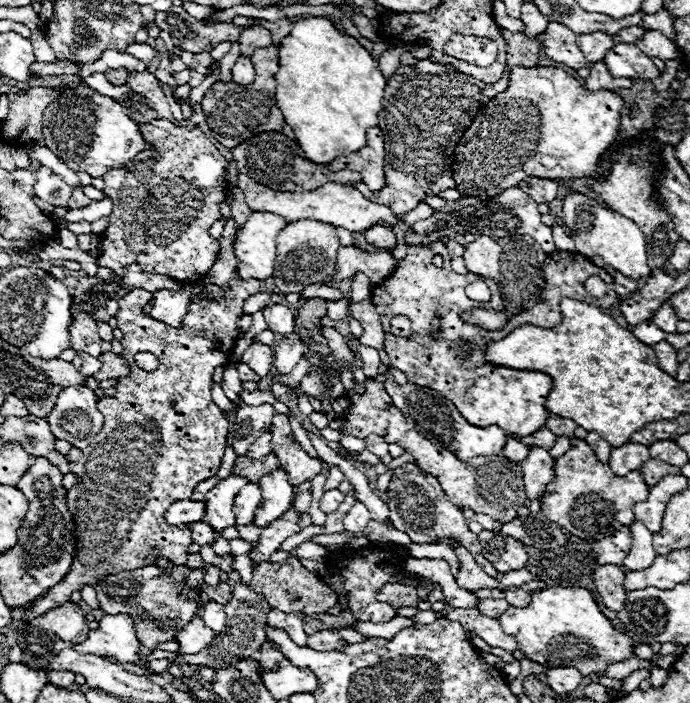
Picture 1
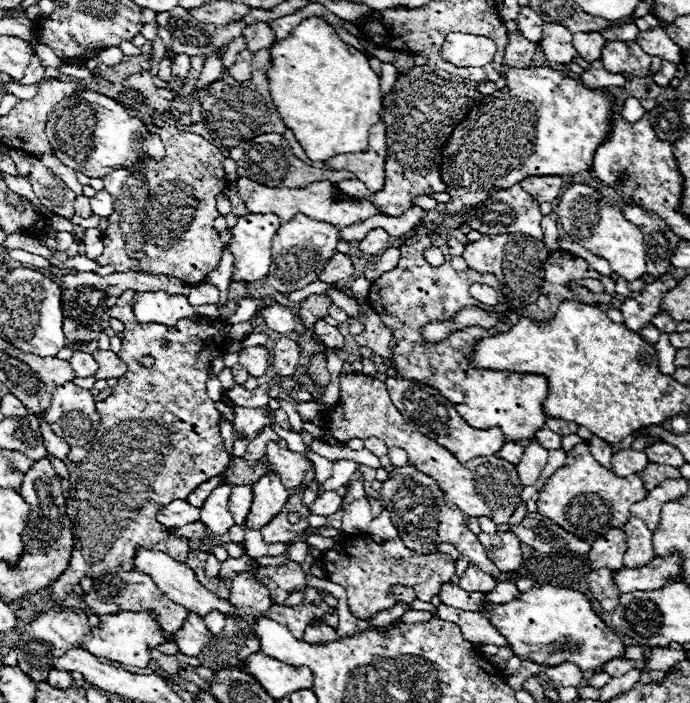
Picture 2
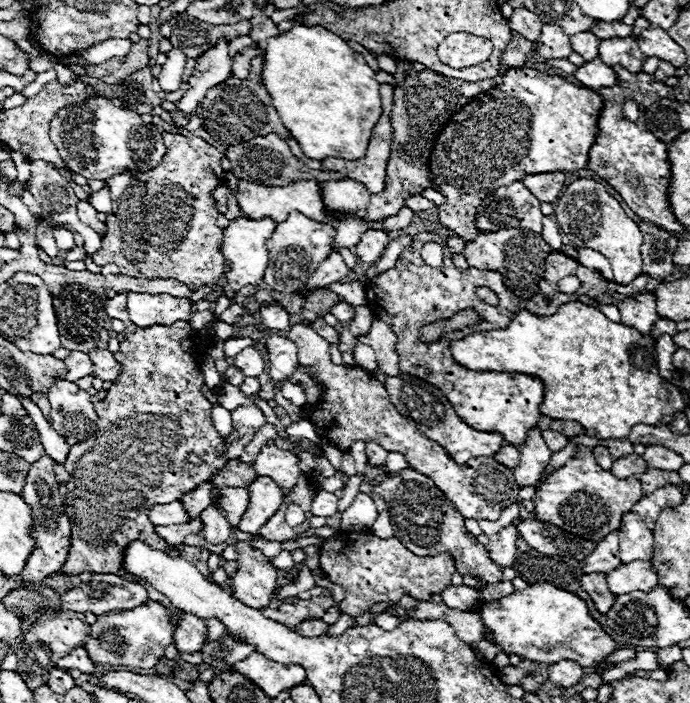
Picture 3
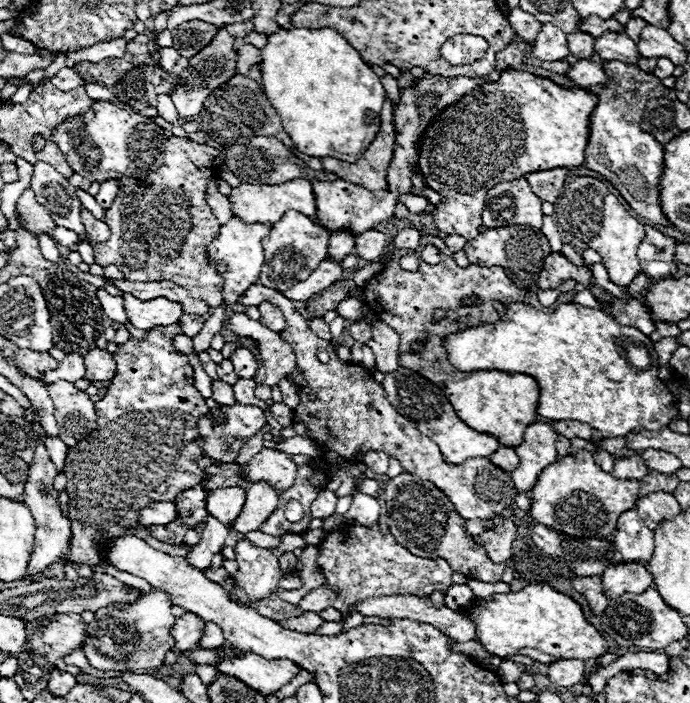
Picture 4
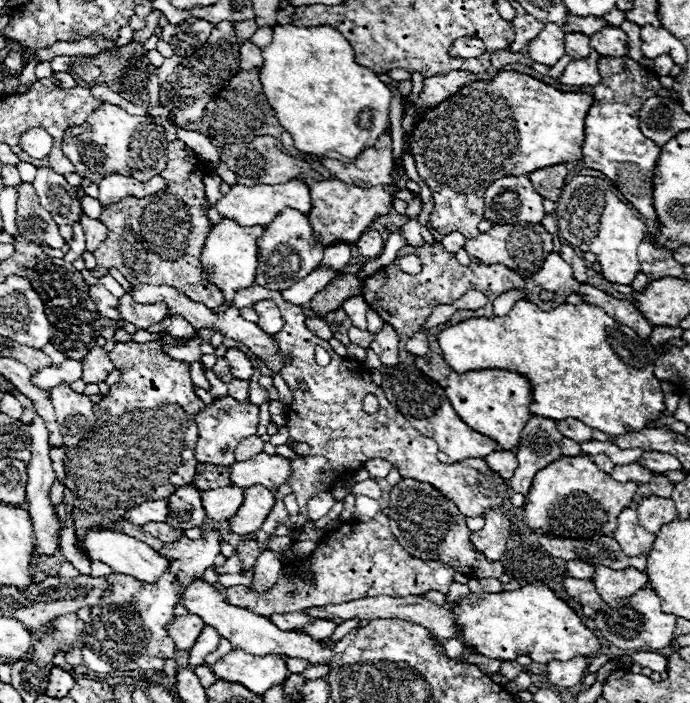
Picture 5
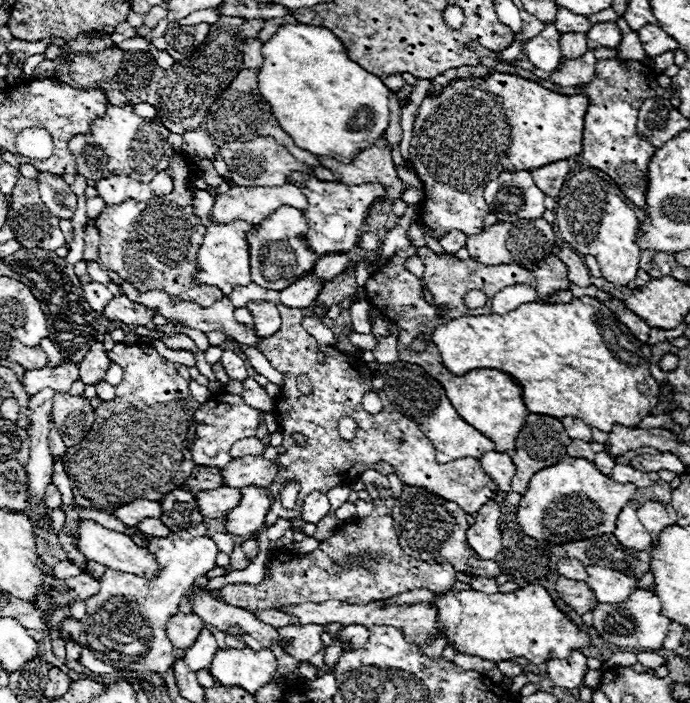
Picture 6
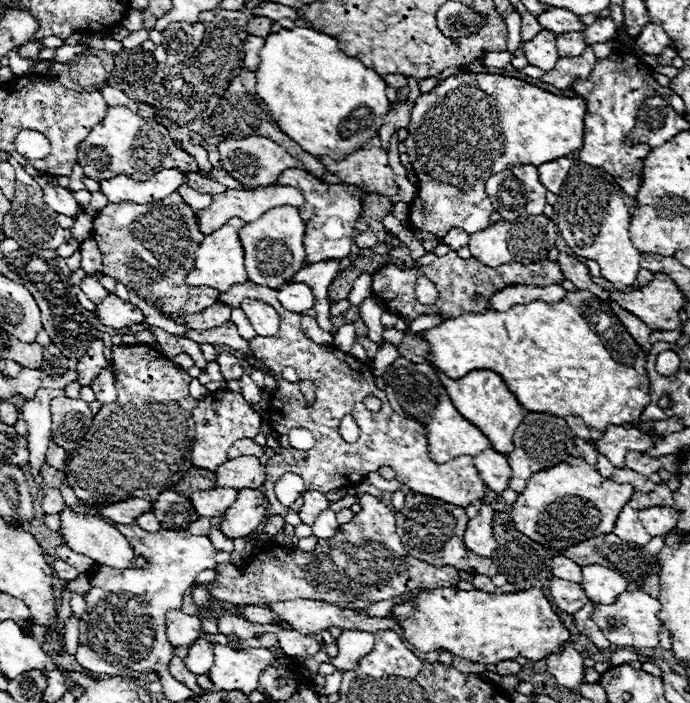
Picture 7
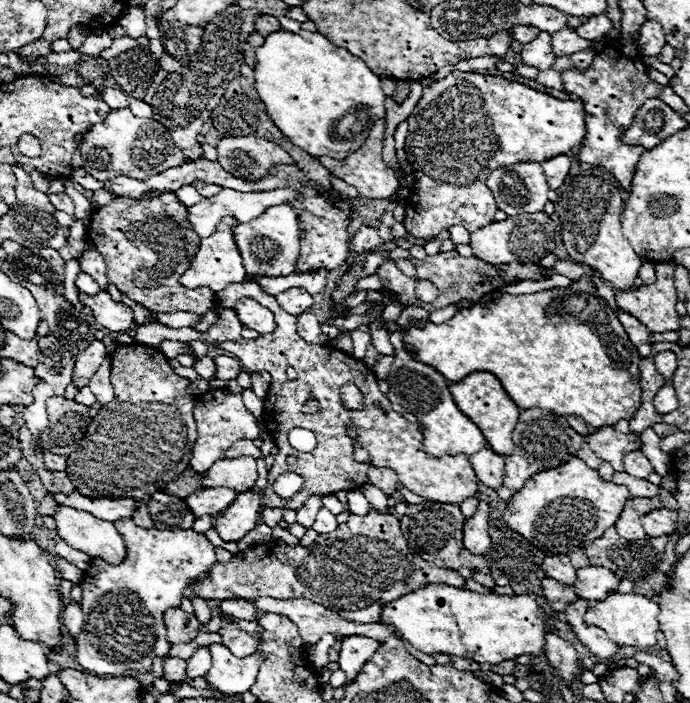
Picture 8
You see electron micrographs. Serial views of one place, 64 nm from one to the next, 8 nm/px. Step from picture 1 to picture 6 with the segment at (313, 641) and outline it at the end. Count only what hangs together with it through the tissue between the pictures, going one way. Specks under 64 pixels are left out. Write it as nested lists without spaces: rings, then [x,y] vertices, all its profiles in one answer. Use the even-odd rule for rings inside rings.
[[[262,610],[262,612],[254,612],[262,622],[274,626],[274,628],[284,628],[290,624],[296,624],[296,618],[292,618],[290,614],[278,612],[278,610]]]

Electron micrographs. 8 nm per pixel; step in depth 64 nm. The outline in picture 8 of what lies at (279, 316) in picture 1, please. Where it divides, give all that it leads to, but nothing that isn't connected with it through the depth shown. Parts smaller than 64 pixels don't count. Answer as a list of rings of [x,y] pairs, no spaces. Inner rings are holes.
[[[242,298],[242,300],[238,300],[234,310],[236,310],[238,320],[240,320],[242,324],[246,324],[248,328],[256,330],[256,332],[262,334],[262,336],[264,336],[264,334],[272,334],[274,328],[276,328],[276,324],[274,324],[274,314],[272,314],[266,306],[258,304],[258,302],[252,300],[252,298]]]

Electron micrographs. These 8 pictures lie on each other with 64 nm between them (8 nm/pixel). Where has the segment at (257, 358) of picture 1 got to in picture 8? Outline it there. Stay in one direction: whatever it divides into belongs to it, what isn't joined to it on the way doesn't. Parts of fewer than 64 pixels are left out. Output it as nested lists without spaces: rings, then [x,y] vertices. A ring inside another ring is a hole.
[[[214,356],[214,362],[216,362],[216,378],[220,380],[236,380],[238,374],[242,372],[238,360],[230,356]]]

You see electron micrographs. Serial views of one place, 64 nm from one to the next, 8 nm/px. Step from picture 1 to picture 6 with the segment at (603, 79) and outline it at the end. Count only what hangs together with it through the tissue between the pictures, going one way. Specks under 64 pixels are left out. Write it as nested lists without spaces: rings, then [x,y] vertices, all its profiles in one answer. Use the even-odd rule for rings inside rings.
[[[592,50],[584,54],[584,58],[568,60],[562,70],[556,70],[548,80],[558,86],[580,86],[592,82],[596,76],[596,56]]]

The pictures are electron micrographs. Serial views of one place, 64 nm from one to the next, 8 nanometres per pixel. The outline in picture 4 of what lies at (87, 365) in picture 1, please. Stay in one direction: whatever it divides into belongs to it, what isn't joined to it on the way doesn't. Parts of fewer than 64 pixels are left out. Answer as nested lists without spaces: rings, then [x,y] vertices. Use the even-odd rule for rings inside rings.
[[[68,354],[56,370],[50,370],[44,374],[44,382],[52,384],[52,382],[58,382],[60,378],[64,378],[68,382],[76,382],[84,376],[86,376],[86,364],[84,364],[82,354]]]

